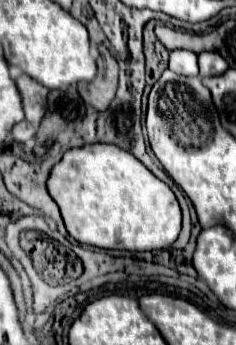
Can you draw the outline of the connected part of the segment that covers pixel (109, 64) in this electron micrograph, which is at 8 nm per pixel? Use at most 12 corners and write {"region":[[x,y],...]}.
{"region":[[98,47],[94,81],[78,93],[98,111],[108,109],[118,89],[118,63]]}

